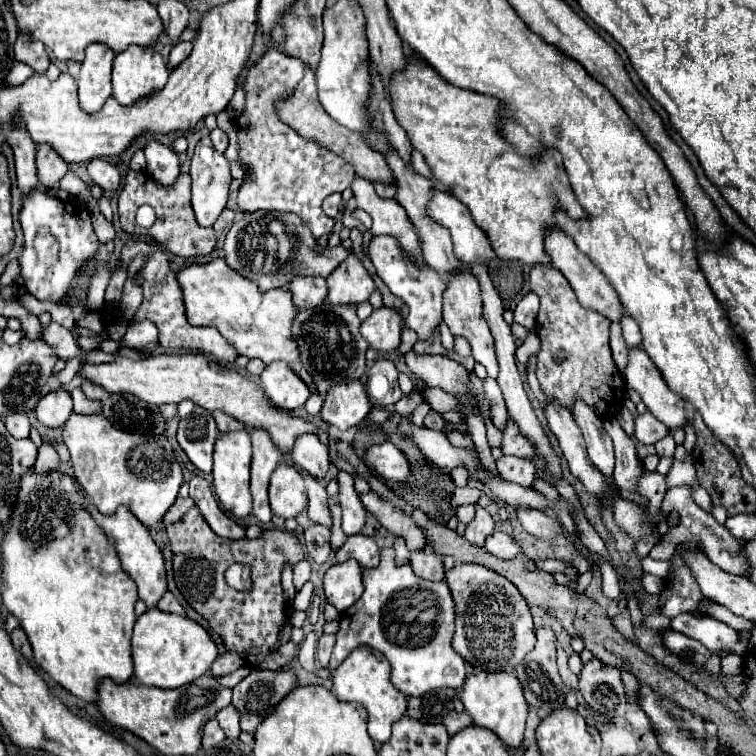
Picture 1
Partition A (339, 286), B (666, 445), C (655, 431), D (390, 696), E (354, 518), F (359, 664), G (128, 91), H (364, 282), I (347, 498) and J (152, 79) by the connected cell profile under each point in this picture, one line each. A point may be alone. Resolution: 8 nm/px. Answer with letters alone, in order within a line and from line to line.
A H
B
C
D F
E I
G J

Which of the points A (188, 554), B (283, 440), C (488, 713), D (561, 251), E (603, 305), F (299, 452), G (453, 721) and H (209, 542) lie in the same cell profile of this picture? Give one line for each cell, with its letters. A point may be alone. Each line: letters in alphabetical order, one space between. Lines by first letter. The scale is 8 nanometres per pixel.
A H
B
C
D E
F
G

